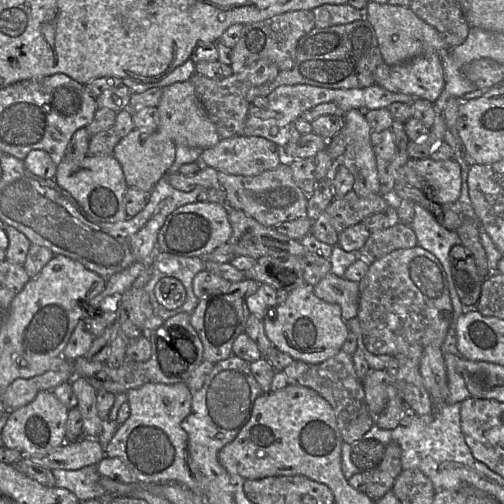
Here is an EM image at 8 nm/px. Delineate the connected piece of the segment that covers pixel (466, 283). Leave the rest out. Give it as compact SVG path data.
M459 244L450 249L449 259L453 284L461 303L467 308L476 307L485 279L479 275L473 256Z

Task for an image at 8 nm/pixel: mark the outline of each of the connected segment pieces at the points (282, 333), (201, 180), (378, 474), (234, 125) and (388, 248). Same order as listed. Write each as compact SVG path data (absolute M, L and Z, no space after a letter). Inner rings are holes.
M304 284L289 292L287 300L275 308L274 318L266 316L265 333L273 346L295 361L320 364L335 356L348 338L349 330L338 304L325 302L314 293L314 286Z
M288 160L255 176L233 175L201 166L194 175L167 172L164 177L172 187L184 192L189 192L197 186L223 190L226 195L225 205L228 208L242 210L264 226L275 227L282 222L307 217L308 196L294 182Z
M395 441L390 442L385 445L385 453L379 465L361 472L367 497L376 502L392 490L396 478L403 470L401 457L401 446Z
M260 59L245 67L241 72L233 73L221 80L194 73L189 81L193 84L195 92L209 119L214 124L219 137L226 139L243 136L250 105L246 98L248 91L252 87L272 82L279 72L278 67L273 62L267 59Z
M397 223L390 228L370 231L367 241L357 251L357 258L370 265L394 250L415 246L416 237L413 230L409 225Z

